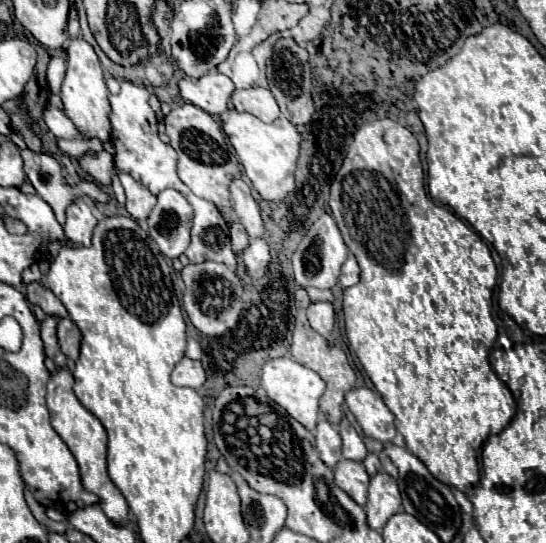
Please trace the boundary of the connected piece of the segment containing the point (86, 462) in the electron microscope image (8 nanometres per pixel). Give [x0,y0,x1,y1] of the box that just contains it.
[48,370,128,526]

